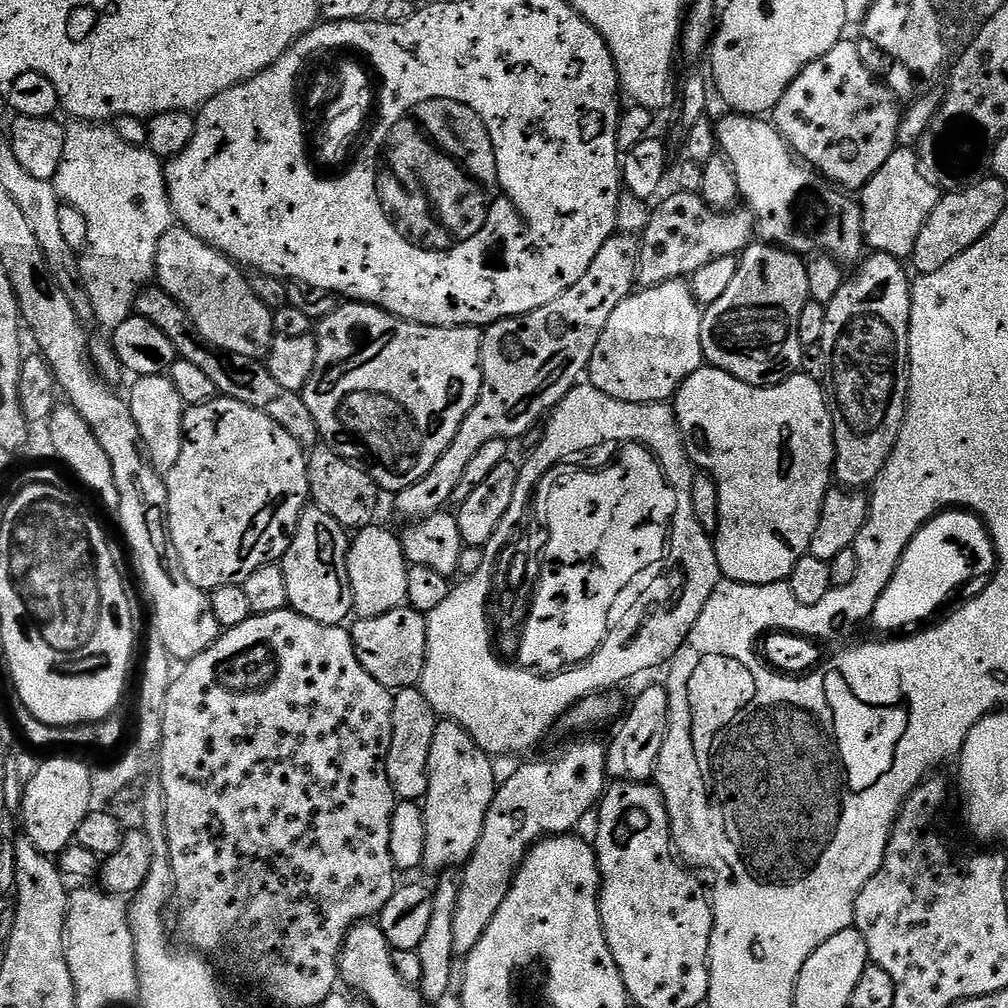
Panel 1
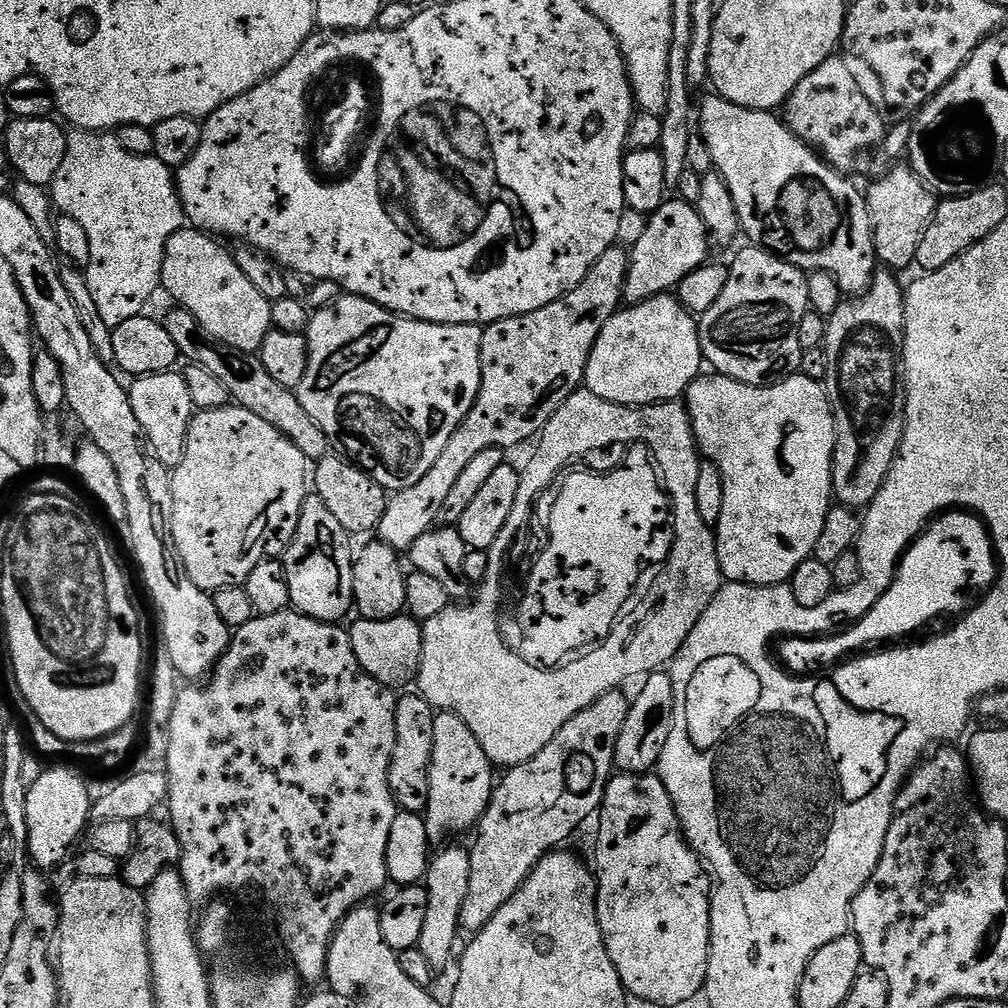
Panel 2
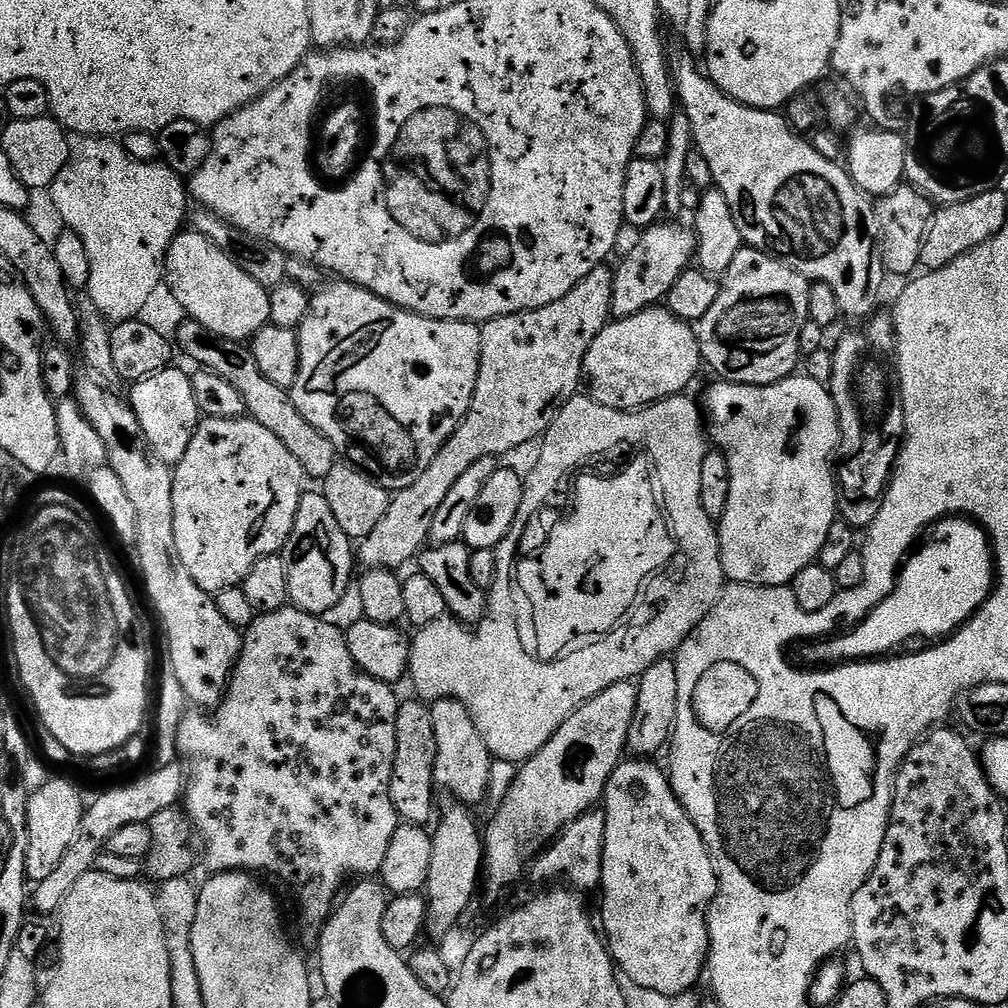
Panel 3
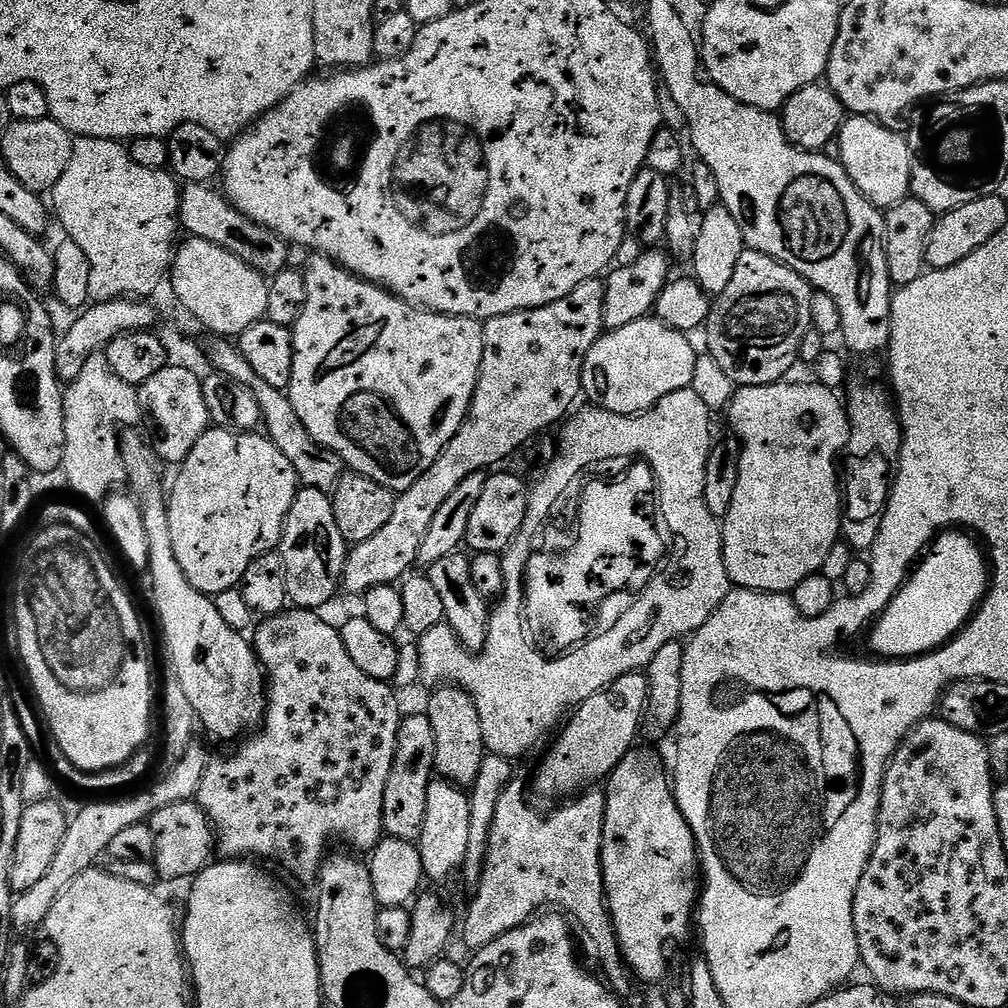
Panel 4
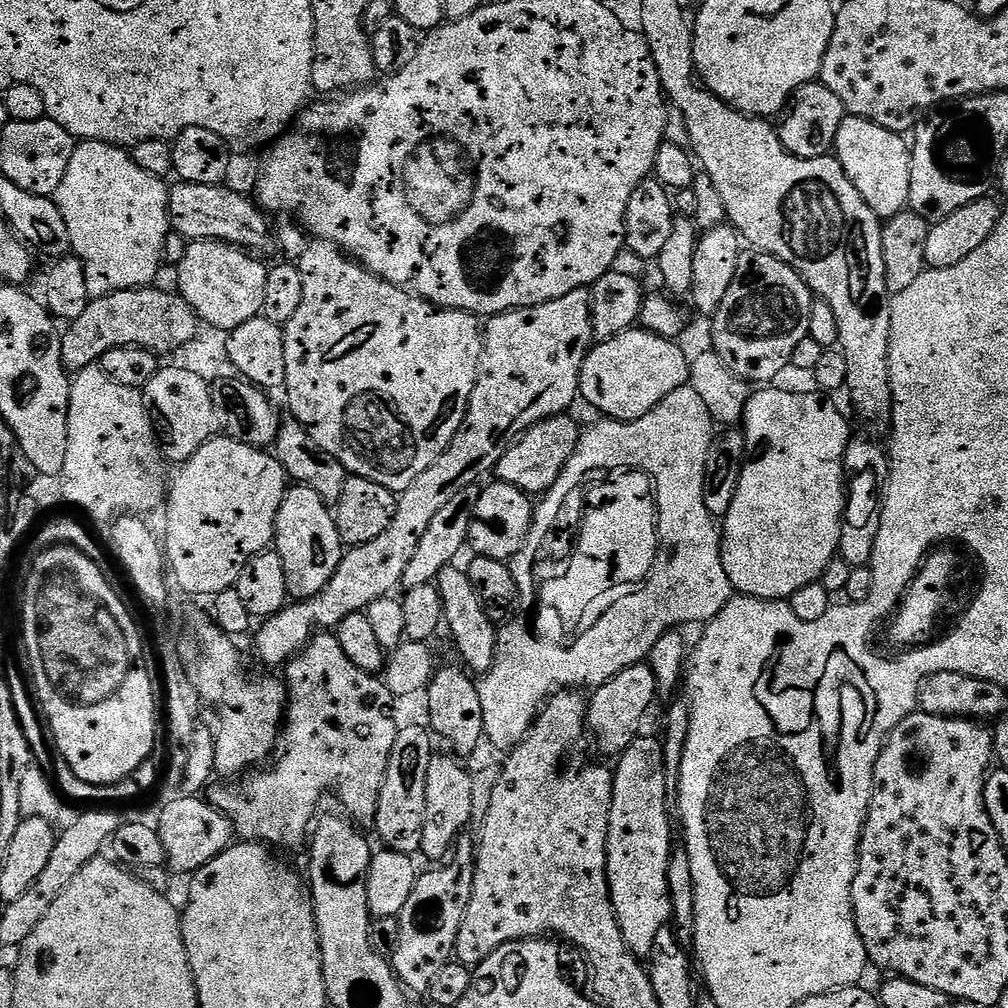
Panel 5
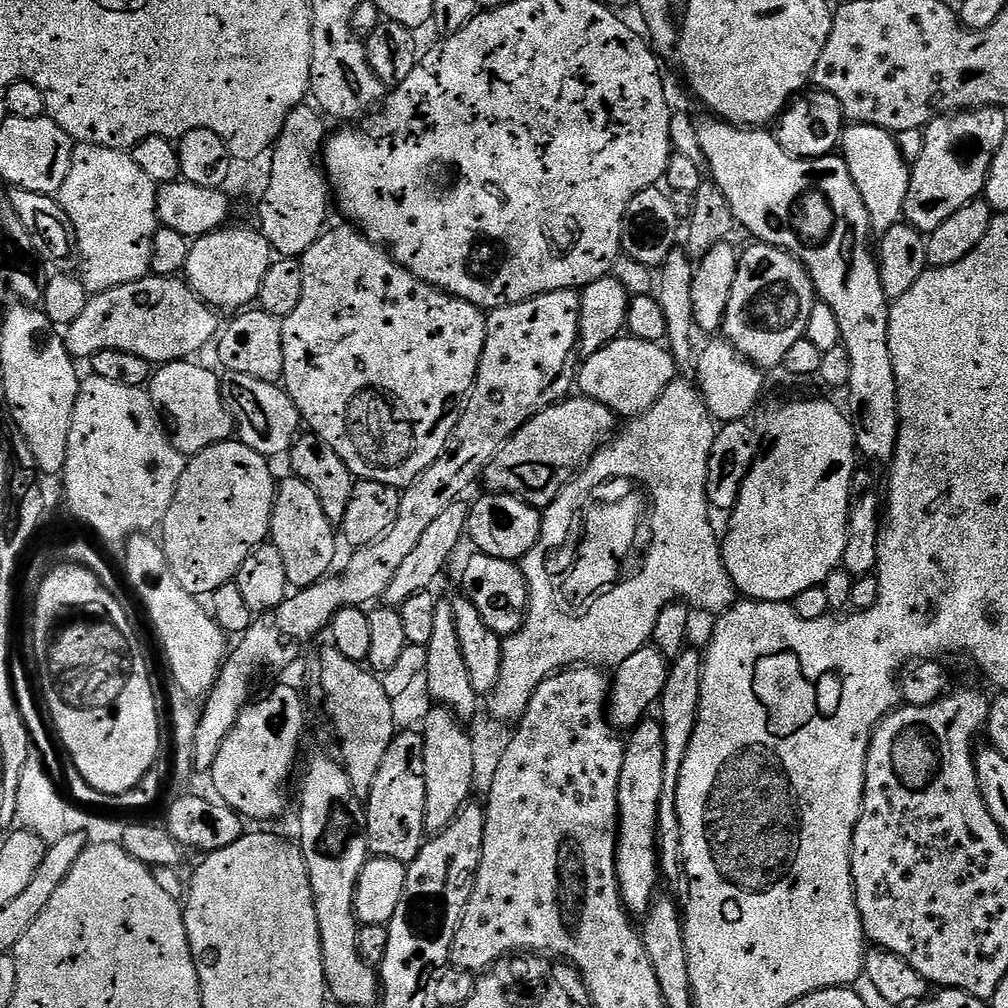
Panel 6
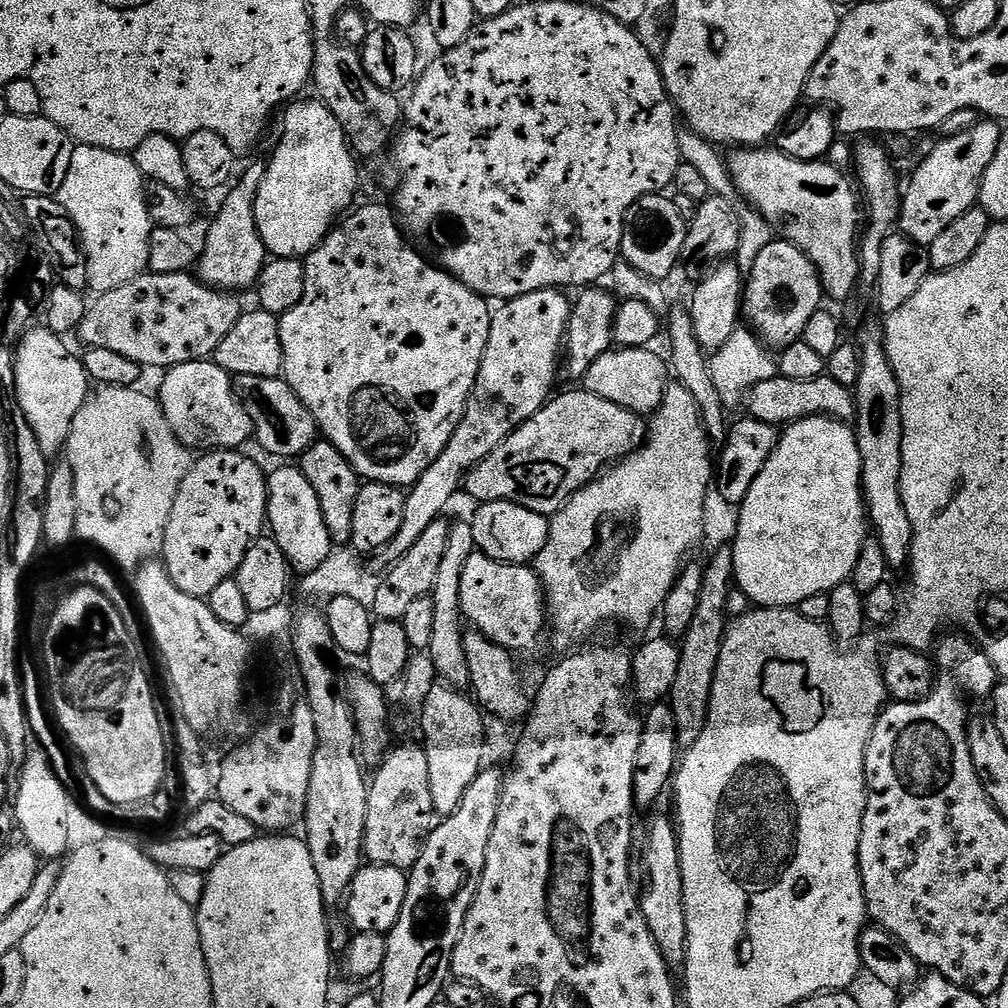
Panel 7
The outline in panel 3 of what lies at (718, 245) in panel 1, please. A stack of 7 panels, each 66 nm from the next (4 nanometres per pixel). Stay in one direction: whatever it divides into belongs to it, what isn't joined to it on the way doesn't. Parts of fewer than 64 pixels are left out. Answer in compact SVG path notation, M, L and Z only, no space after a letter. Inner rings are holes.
M657 222L643 229L638 238L638 247L619 261L620 269L614 272L612 316L625 320L628 316L659 305L667 297L670 286L678 282L683 272L688 271L696 254L696 238L691 227L683 228L680 222Z

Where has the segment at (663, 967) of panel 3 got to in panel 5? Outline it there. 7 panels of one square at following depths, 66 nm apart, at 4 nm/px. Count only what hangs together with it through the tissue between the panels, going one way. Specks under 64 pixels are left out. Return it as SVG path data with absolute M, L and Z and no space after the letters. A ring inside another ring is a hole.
M641 734L614 764L610 826L608 827L608 885L612 905L620 929L628 939L630 950L641 958L651 957L654 938L669 927L672 917L671 894L668 891L668 864L674 847L672 820L667 806L666 774L664 773L664 746L659 739Z

